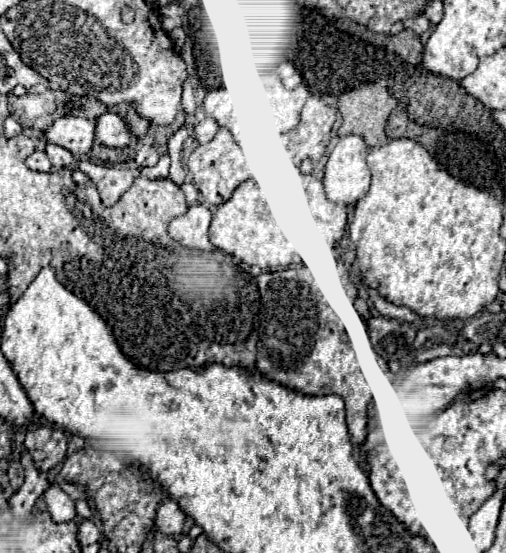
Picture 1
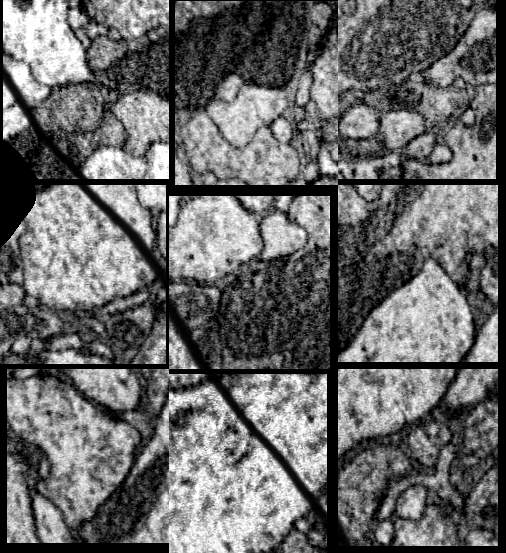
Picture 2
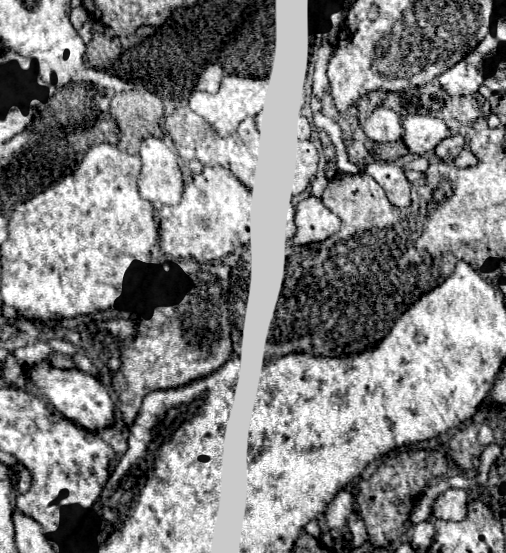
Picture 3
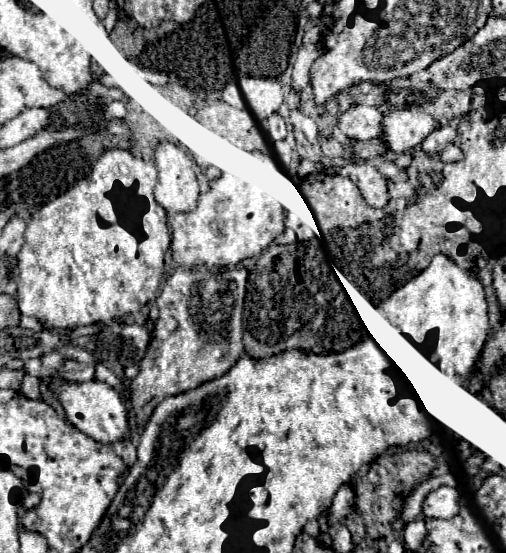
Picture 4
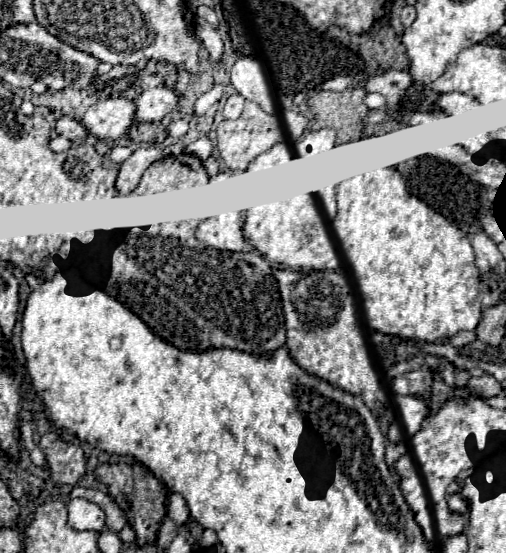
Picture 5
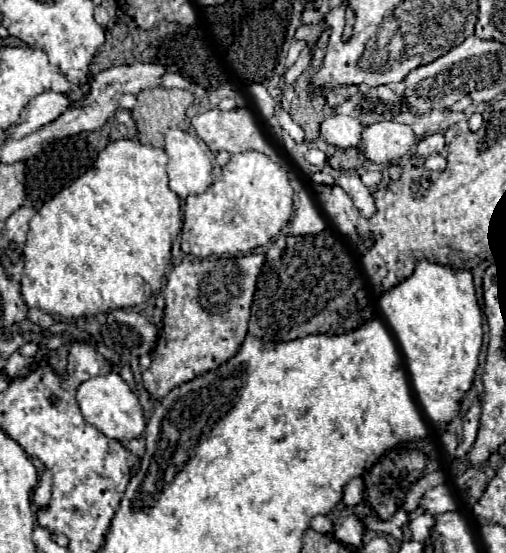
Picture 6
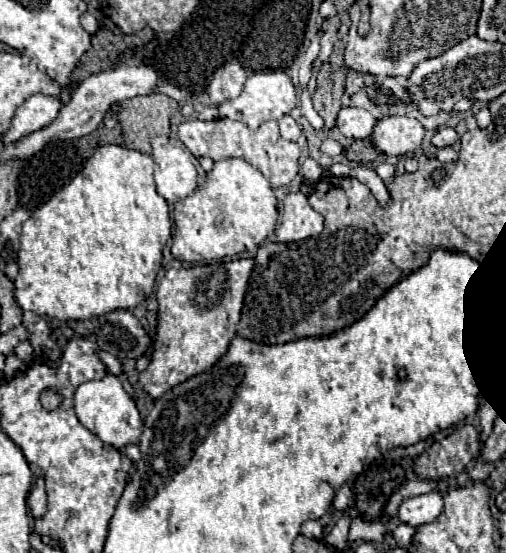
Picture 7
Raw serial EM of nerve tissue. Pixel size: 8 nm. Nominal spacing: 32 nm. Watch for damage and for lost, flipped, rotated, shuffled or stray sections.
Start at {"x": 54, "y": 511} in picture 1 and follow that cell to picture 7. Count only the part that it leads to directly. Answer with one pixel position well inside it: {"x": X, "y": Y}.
{"x": 421, "y": 510}

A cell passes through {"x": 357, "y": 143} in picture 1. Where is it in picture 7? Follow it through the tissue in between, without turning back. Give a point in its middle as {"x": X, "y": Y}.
{"x": 176, "y": 175}

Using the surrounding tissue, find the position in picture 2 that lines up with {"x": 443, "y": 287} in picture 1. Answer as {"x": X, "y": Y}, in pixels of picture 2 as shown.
{"x": 80, "y": 280}

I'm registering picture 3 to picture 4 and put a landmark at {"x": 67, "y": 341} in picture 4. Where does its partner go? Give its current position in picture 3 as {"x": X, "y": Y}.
{"x": 50, "y": 332}

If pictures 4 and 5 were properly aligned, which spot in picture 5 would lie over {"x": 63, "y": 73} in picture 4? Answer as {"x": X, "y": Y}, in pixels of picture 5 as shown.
{"x": 431, "y": 63}

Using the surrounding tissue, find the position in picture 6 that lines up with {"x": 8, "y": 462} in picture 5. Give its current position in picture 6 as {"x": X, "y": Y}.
{"x": 487, "y": 459}

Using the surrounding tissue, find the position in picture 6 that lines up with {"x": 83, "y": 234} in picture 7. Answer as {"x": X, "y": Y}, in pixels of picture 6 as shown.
{"x": 91, "y": 230}

